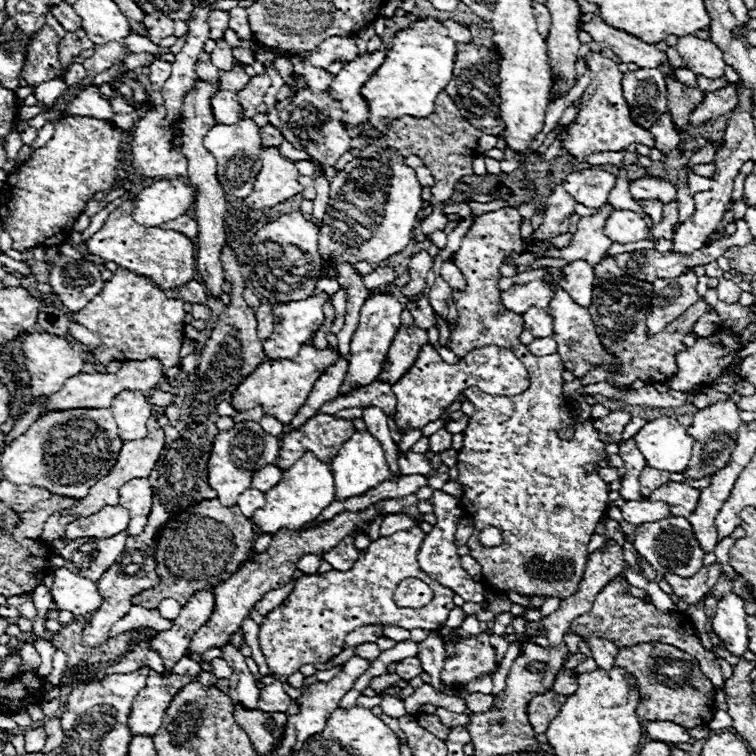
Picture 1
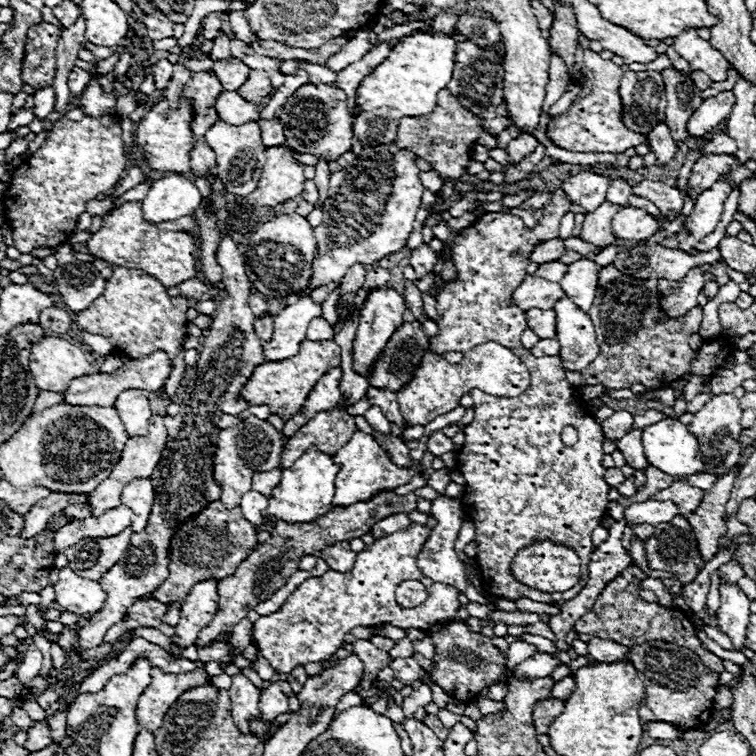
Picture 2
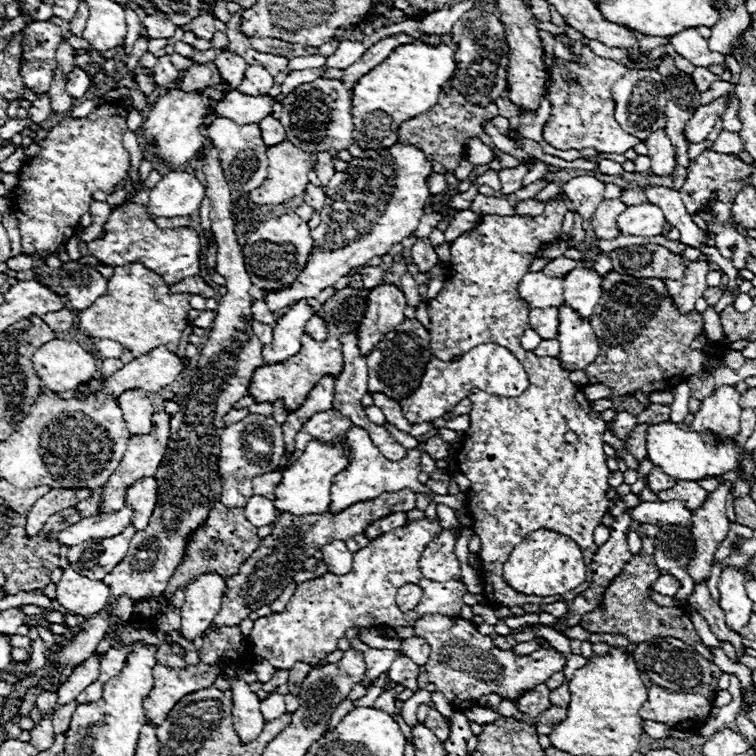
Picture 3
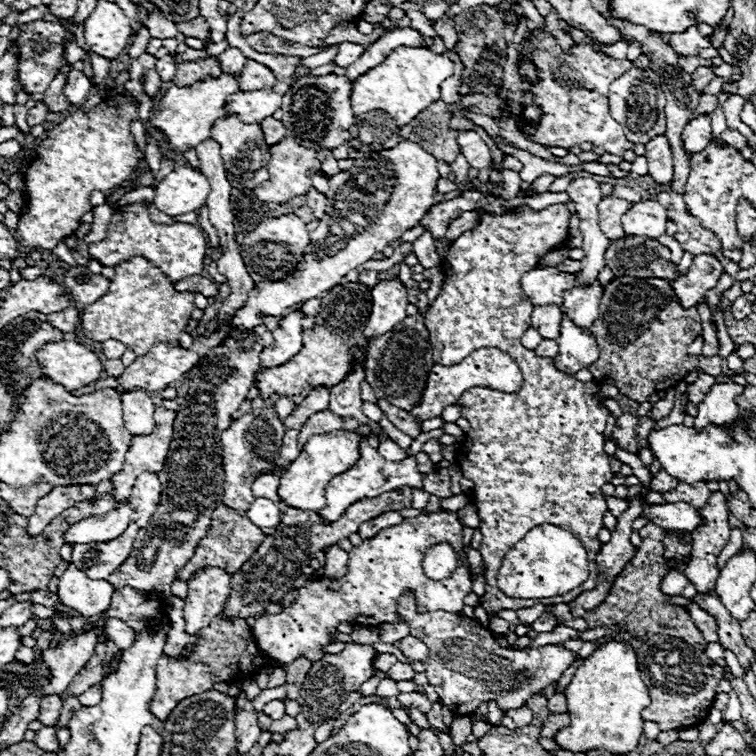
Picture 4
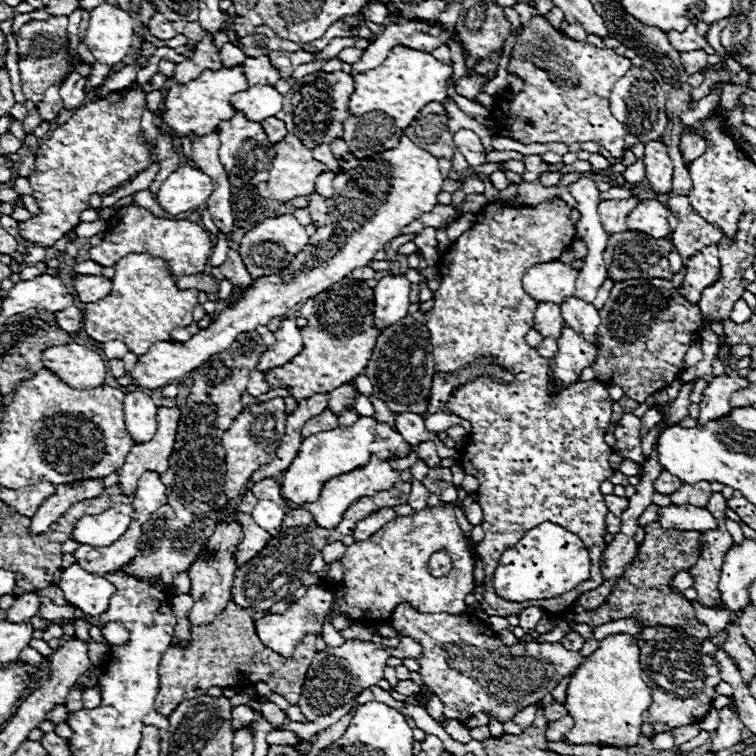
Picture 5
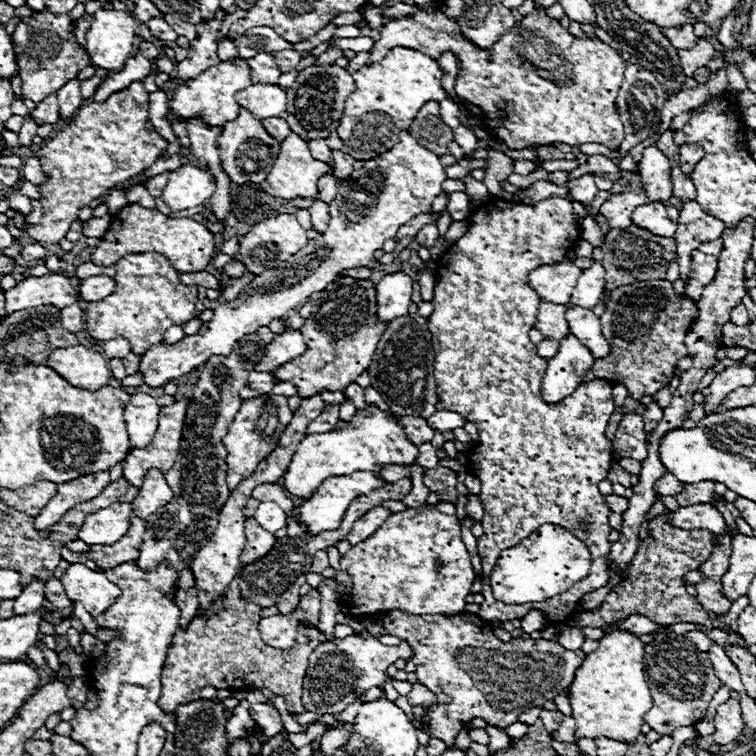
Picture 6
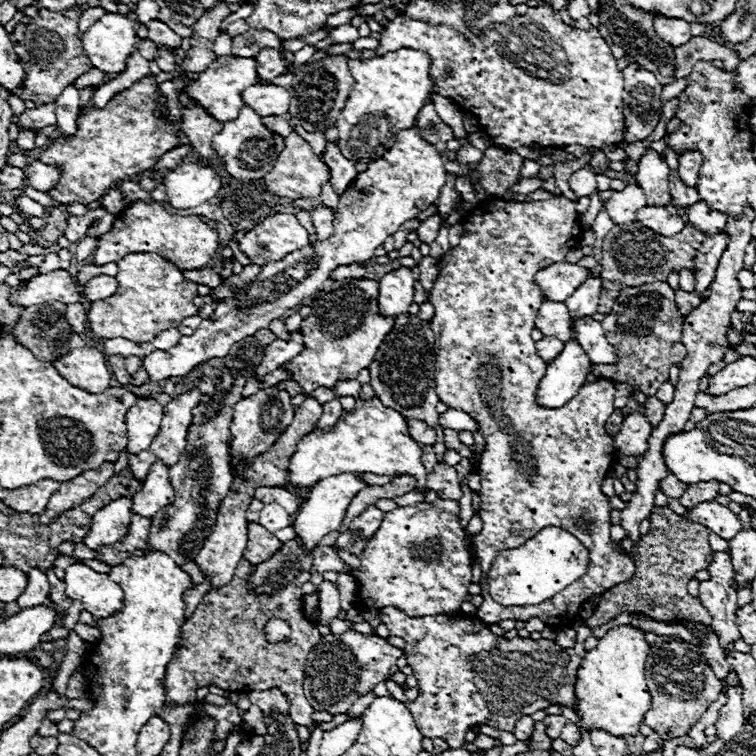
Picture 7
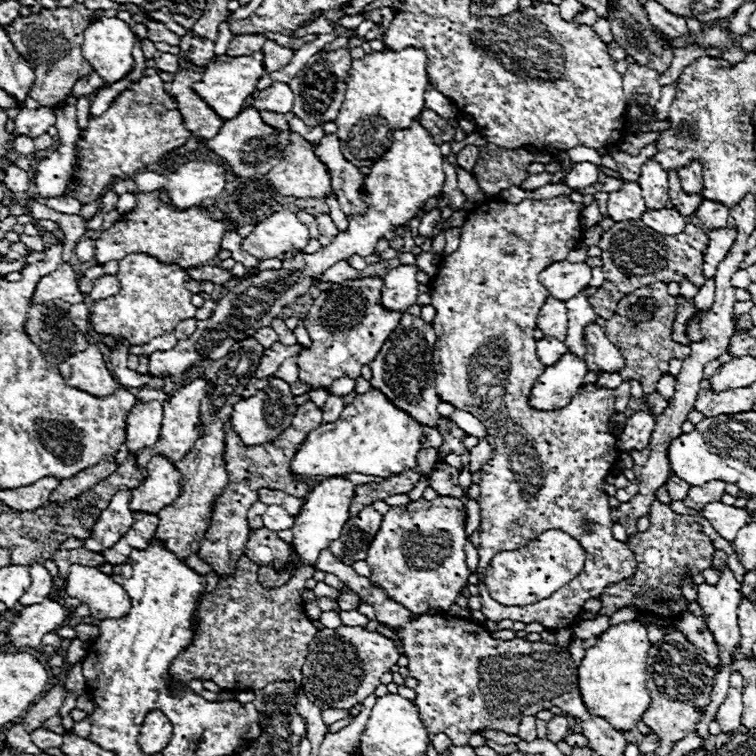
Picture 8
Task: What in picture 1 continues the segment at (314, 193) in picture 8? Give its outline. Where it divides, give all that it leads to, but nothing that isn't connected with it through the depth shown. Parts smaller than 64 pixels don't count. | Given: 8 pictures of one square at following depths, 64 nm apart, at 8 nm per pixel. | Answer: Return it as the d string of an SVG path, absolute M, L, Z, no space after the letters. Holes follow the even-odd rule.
M264 148L260 156L262 170L256 176L252 194L244 198L250 208L272 208L302 192L302 186L298 184L300 172L278 152L278 148Z

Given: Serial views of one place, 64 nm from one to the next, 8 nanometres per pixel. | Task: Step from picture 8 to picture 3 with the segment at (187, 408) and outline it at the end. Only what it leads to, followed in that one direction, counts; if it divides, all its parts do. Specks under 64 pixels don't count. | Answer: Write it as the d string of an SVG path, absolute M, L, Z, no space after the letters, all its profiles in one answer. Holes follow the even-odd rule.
M156 412L152 416L152 432L150 434L142 434L142 436L131 436L128 442L128 450L118 466L118 470L108 478L108 482L102 486L102 498L100 498L100 512L116 512L120 506L124 506L124 492L128 490L128 486L134 480L140 480L144 476L154 476L156 468L160 466L164 452L166 452L166 444L170 440L170 414L166 412Z

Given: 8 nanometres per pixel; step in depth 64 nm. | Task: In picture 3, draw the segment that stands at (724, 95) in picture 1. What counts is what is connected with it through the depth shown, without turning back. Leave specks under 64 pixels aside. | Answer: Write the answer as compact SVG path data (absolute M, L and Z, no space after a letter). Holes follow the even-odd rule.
M720 96L716 98L712 104L706 104L706 106L700 106L694 116L688 120L686 128L684 128L684 136L690 144L696 144L696 142L702 142L706 140L708 132L714 128L716 120L722 118L722 114L726 112L728 108L728 102L730 102L730 96Z

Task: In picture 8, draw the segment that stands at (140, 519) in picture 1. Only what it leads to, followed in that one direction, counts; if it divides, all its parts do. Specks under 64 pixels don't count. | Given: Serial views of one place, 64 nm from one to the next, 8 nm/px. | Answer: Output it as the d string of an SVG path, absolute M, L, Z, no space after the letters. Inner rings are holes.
M154 456L148 464L148 476L140 488L132 490L130 508L134 512L156 514L160 508L172 504L180 494L180 474L174 470L174 464L168 458Z

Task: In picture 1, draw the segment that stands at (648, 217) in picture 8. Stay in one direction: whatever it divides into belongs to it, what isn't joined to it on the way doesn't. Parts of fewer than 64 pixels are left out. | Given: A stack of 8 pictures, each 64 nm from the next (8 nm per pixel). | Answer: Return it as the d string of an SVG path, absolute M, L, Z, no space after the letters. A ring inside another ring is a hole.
M614 210L606 220L604 234L616 244L630 244L638 240L646 240L650 236L644 220L632 210Z

